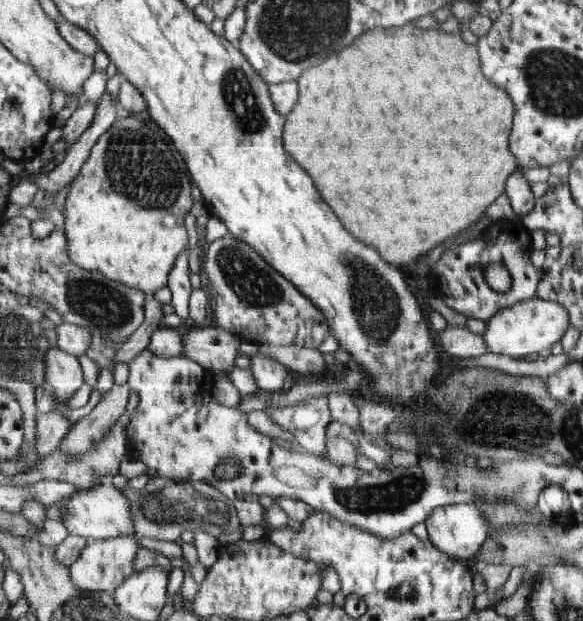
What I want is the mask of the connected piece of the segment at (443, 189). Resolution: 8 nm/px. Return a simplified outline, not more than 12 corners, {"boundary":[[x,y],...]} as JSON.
{"boundary":[[369,29],[285,148],[395,267],[521,168],[478,47]]}

